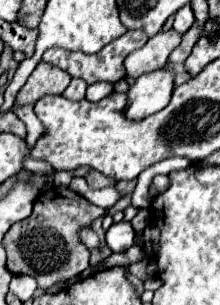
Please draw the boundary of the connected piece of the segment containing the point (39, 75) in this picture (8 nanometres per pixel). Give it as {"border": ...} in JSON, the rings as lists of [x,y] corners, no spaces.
{"border":[[[40,62],[36,70],[30,74],[28,82],[18,92],[18,96],[24,104],[34,104],[38,98],[46,94],[62,94],[64,88],[70,84],[70,80],[72,78],[64,70]]]}

